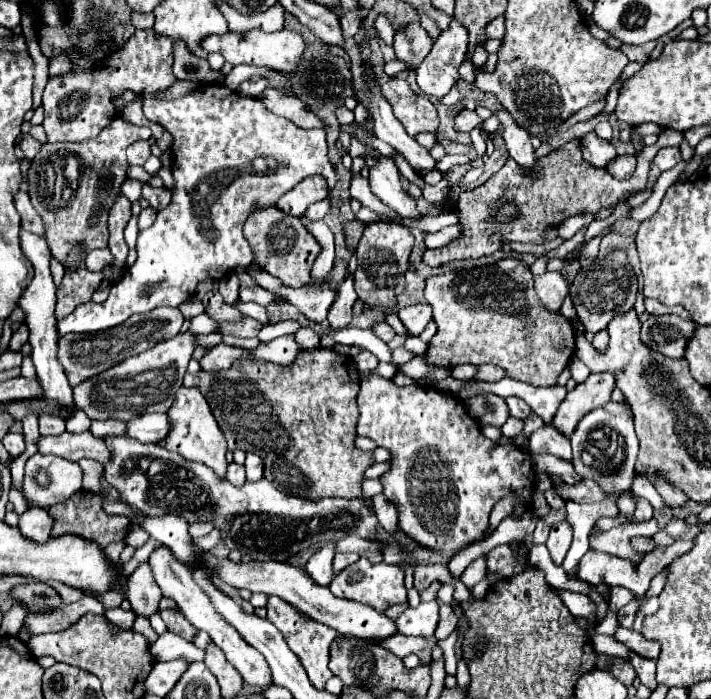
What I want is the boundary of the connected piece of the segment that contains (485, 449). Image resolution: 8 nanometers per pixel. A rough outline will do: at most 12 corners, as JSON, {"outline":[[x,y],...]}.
{"outline":[[361,379],[357,433],[421,547],[481,541],[529,491],[529,451],[495,445],[459,397]]}

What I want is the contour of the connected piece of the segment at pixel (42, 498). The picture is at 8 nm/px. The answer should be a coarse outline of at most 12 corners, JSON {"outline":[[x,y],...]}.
{"outline":[[27,459],[23,493],[49,509],[81,491],[81,467]]}

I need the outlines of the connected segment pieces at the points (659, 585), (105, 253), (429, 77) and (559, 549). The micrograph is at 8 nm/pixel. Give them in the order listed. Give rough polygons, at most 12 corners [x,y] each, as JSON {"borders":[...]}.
{"borders":[[[667,569],[653,577],[647,597],[641,601],[645,603],[651,597],[657,597],[663,591]],[[108,248],[95,249],[86,257],[89,271],[113,264]],[[453,19],[415,69],[417,85],[443,97],[457,81],[468,31]],[[561,521],[551,527],[547,549],[557,565],[563,563],[573,529]]]}

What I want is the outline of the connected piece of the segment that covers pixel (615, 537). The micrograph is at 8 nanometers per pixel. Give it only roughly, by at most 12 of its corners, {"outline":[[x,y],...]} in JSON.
{"outline":[[655,519],[593,535],[591,549],[637,565],[645,555],[631,547],[635,535],[655,535]]}

